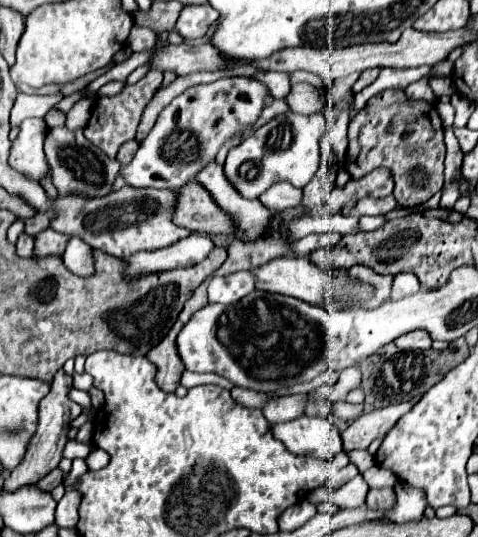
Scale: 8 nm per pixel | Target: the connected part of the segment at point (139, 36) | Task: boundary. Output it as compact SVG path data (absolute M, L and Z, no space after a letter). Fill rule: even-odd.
M133 25L131 29L131 35L127 39L127 46L131 49L132 52L141 52L153 49L157 43L157 35L147 29L147 27L139 27L139 25ZM143 43L143 45L139 45Z

